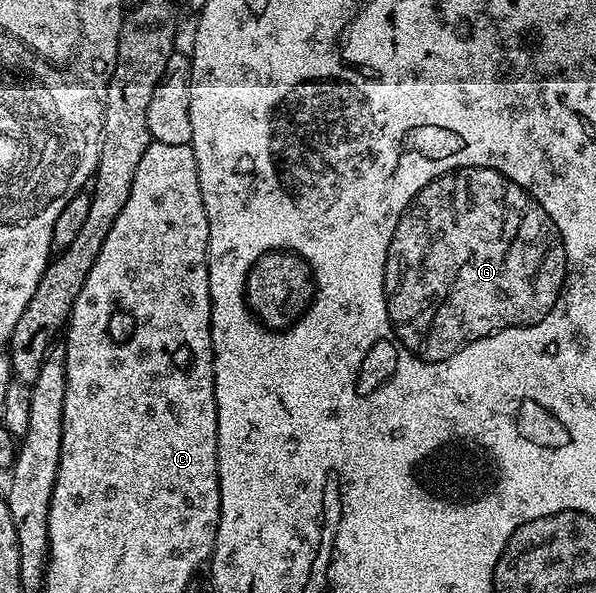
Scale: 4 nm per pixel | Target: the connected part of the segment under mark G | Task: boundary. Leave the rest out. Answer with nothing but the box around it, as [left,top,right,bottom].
[382,165,566,363]

